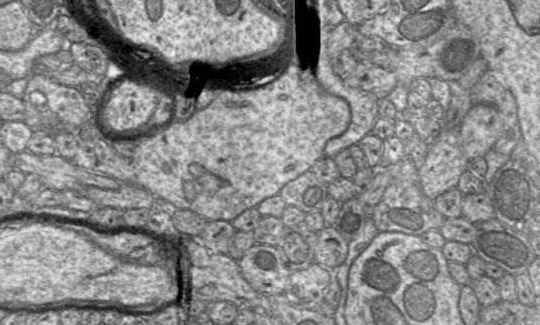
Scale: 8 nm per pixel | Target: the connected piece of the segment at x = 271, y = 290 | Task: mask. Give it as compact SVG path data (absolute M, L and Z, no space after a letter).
M255 244L238 264L242 275L255 291L264 295L285 292L291 272L276 246Z

